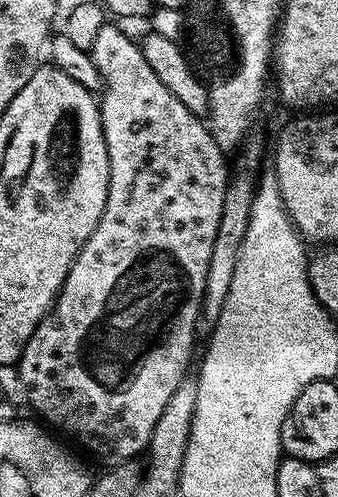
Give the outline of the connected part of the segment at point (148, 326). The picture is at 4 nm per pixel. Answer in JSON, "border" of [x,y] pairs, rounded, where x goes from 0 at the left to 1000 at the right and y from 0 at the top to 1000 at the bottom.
{"border":[[[311,48],[287,70],[287,80],[275,80],[275,97],[263,107],[299,145],[308,169],[293,223],[311,290],[322,298],[322,394],[311,402],[311,427],[299,427],[299,443],[287,459],[275,459],[275,475],[251,483],[216,539],[204,539],[175,598],[74,692],[50,742],[80,791],[80,817],[104,823],[118,833],[112,839],[142,859],[166,857],[151,861],[178,875],[201,873],[216,887],[237,889],[263,911],[284,913],[299,928],[317,930],[305,934],[349,934],[408,924],[432,907],[453,877],[453,861],[464,845],[476,845],[476,829],[488,829],[488,813],[500,813],[512,789],[524,789],[524,781],[556,759],[553,742],[577,712],[577,662],[595,656],[618,519],[630,515],[630,483],[642,483],[642,451],[654,451],[654,419],[666,410],[678,326],[660,320],[669,318],[666,304],[636,288],[636,276],[607,252],[604,239],[559,225],[559,217],[547,217],[547,209],[536,209],[536,201],[524,201],[524,193],[512,193],[512,185],[500,185],[500,177],[476,169],[476,161],[464,161],[453,137],[441,137],[429,123],[414,87],[402,78],[396,85],[358,54]]]}

